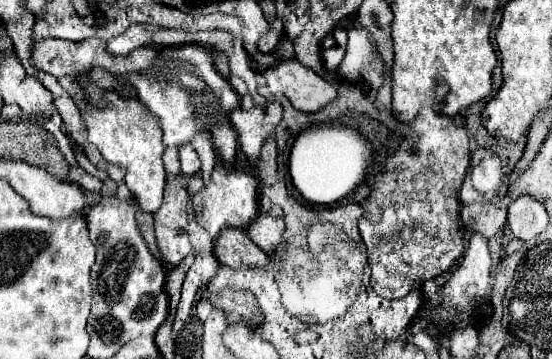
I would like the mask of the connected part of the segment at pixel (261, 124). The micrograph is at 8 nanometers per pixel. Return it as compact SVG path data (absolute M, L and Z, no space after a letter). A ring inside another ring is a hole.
M269 103L269 105L255 105L249 111L235 109L231 113L231 123L237 131L237 143L247 155L249 161L259 161L259 151L263 147L263 141L275 131L283 115L281 103Z

